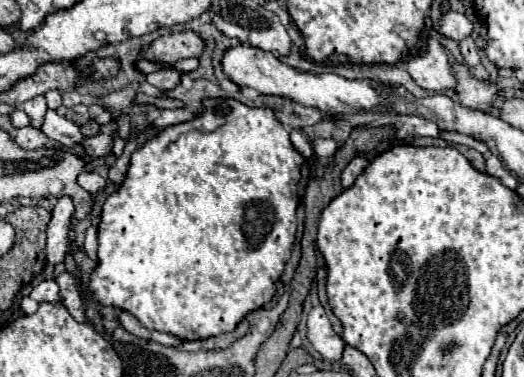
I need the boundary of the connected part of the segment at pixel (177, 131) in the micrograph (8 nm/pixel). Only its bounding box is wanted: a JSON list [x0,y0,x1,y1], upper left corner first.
[89,98,309,340]

